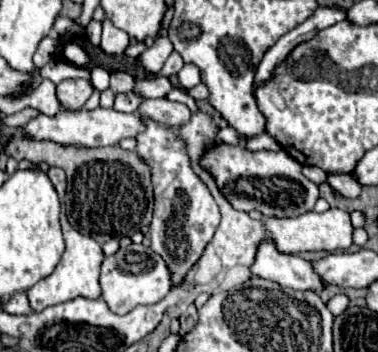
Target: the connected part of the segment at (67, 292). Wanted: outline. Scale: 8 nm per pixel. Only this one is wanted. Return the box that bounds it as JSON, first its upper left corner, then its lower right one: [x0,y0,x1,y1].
[27,167,103,312]

